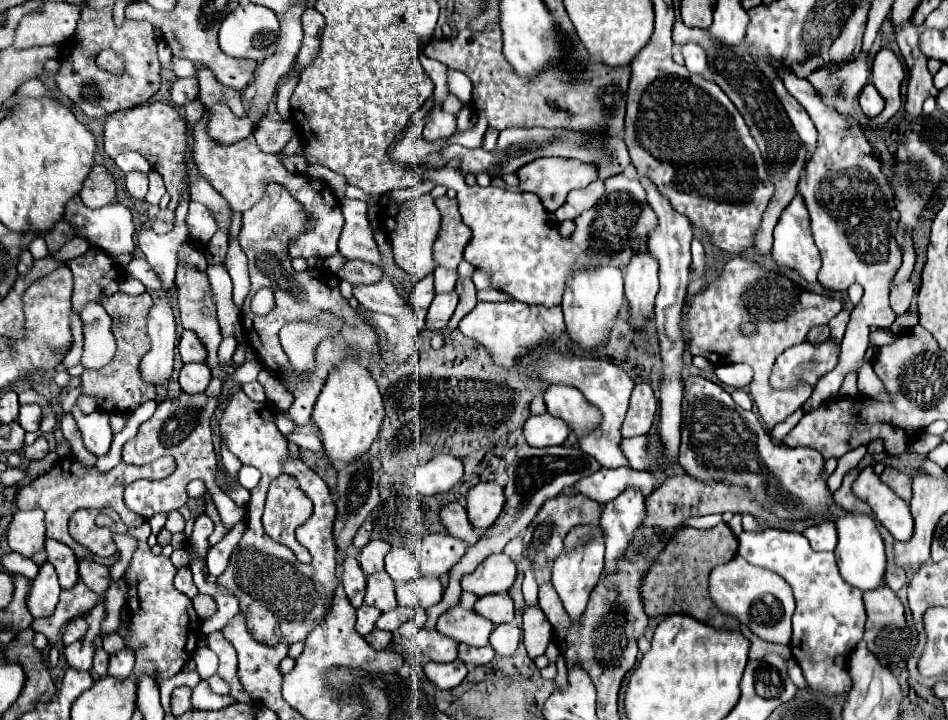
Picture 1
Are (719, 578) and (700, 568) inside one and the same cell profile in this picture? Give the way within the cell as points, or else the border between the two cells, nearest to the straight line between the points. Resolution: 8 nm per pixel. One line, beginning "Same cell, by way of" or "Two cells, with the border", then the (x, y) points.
Two cells, with the border (737, 554), (732, 561), (716, 567), (710, 573), (709, 592), (712, 601), (716, 603), (718, 609), (722, 613), (733, 615), (741, 621), (741, 624)

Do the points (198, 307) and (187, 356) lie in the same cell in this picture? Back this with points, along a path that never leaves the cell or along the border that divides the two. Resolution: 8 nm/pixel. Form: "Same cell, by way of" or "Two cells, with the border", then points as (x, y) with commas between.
Two cells, with the border (185, 330), (195, 331), (197, 338), (199, 338), (199, 340), (202, 343), (204, 343), (204, 345), (207, 347), (208, 358), (206, 359), (206, 362)

